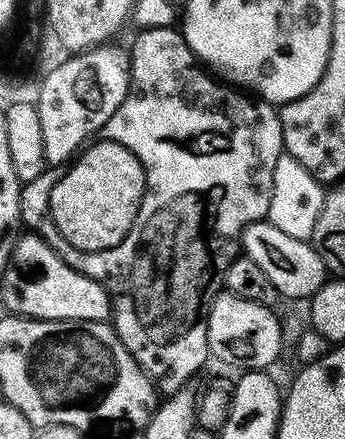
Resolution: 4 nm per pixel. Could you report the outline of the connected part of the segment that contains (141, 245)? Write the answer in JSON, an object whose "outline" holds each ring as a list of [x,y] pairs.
{"outline":[[[152,27],[143,28],[142,33],[134,41],[134,46],[129,46],[130,55],[130,89],[126,93],[124,103],[116,107],[116,111],[110,116],[110,121],[100,130],[101,136],[108,141],[122,141],[130,149],[130,153],[142,161],[142,199],[138,205],[138,211],[134,215],[134,221],[130,223],[128,231],[120,235],[120,239],[112,245],[100,247],[96,255],[84,255],[80,251],[68,251],[60,243],[56,245],[56,237],[52,235],[52,227],[48,223],[46,215],[46,205],[48,205],[48,191],[52,191],[56,177],[53,172],[47,171],[40,175],[40,179],[25,182],[25,193],[22,198],[22,212],[20,221],[29,232],[38,234],[45,239],[48,247],[68,263],[76,271],[88,275],[96,283],[100,283],[106,288],[110,295],[110,311],[112,314],[112,324],[120,343],[136,359],[136,363],[150,376],[154,383],[155,390],[162,395],[173,395],[187,388],[191,384],[190,380],[202,369],[202,364],[208,361],[210,357],[210,348],[208,347],[208,315],[216,295],[223,292],[224,271],[234,258],[239,256],[240,241],[243,229],[246,226],[263,220],[269,214],[270,204],[272,203],[272,187],[274,186],[274,176],[276,175],[276,163],[284,155],[282,148],[282,124],[278,118],[278,109],[268,101],[263,101],[254,95],[247,95],[221,80],[215,79],[208,72],[207,66],[198,60],[198,56],[193,53],[192,47],[188,45],[185,35],[174,27]]]}

